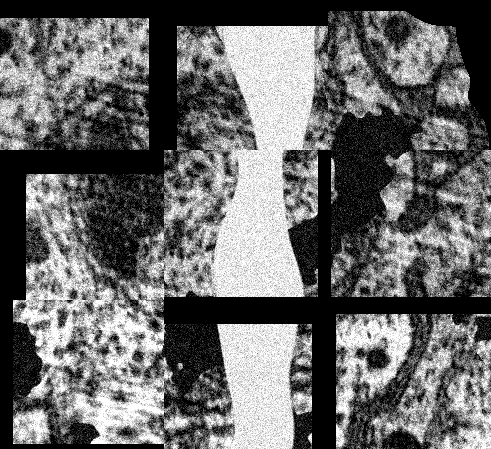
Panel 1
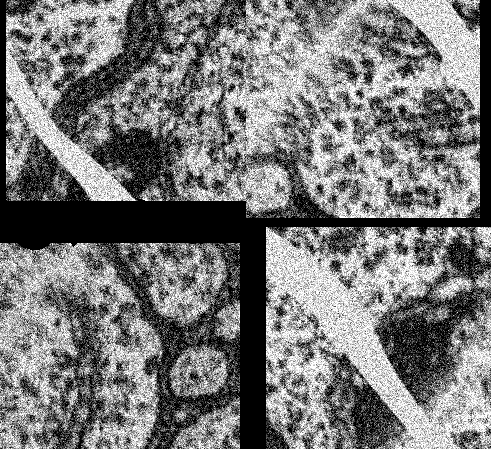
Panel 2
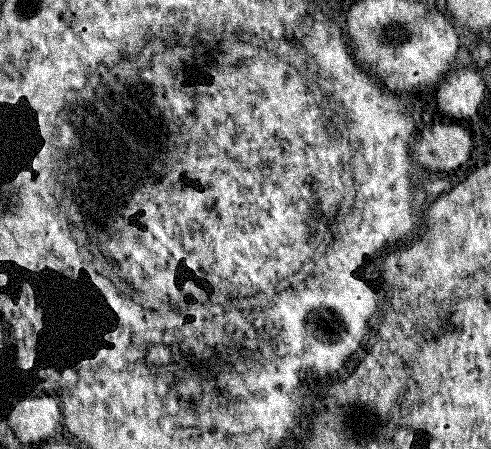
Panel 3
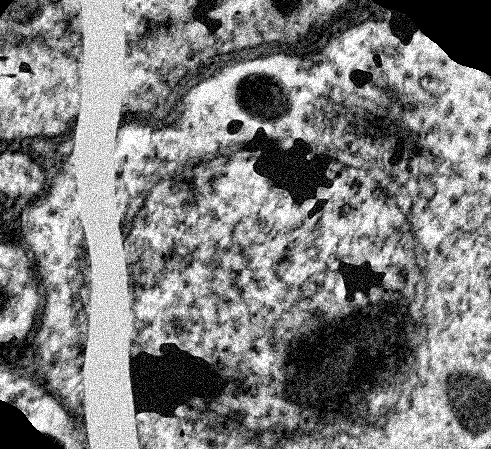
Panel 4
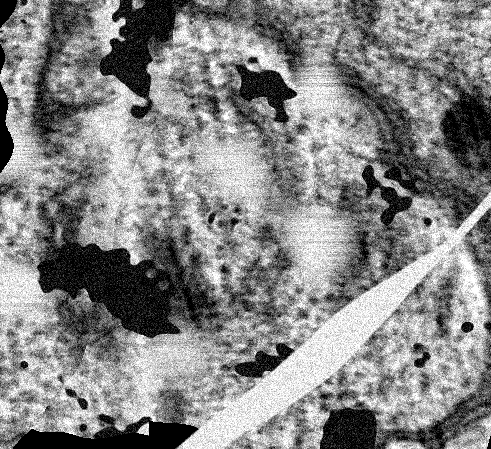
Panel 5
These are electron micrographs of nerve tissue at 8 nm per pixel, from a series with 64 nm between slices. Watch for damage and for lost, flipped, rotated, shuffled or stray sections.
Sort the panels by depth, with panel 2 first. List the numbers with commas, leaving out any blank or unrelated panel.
2, 5, 1, 3, 4

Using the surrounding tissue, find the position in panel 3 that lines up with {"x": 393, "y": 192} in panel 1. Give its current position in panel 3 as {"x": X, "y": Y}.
{"x": 381, "y": 213}

